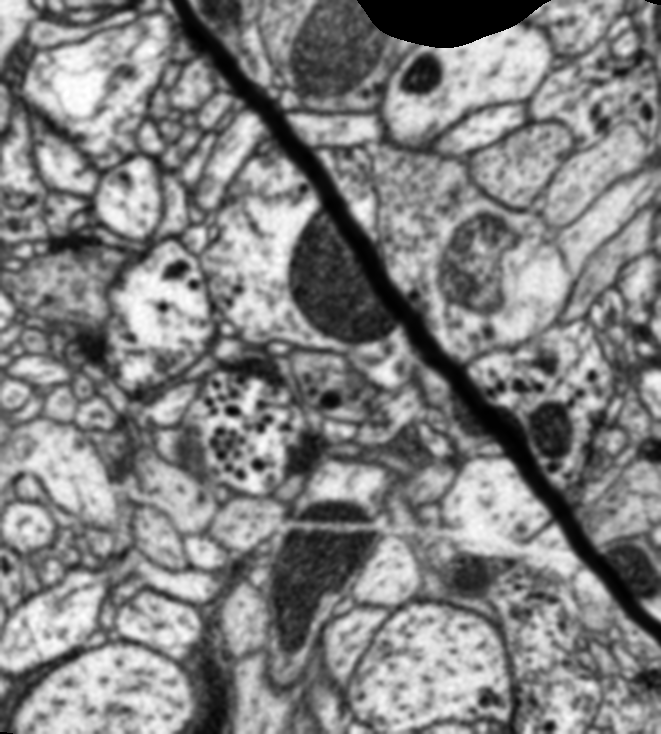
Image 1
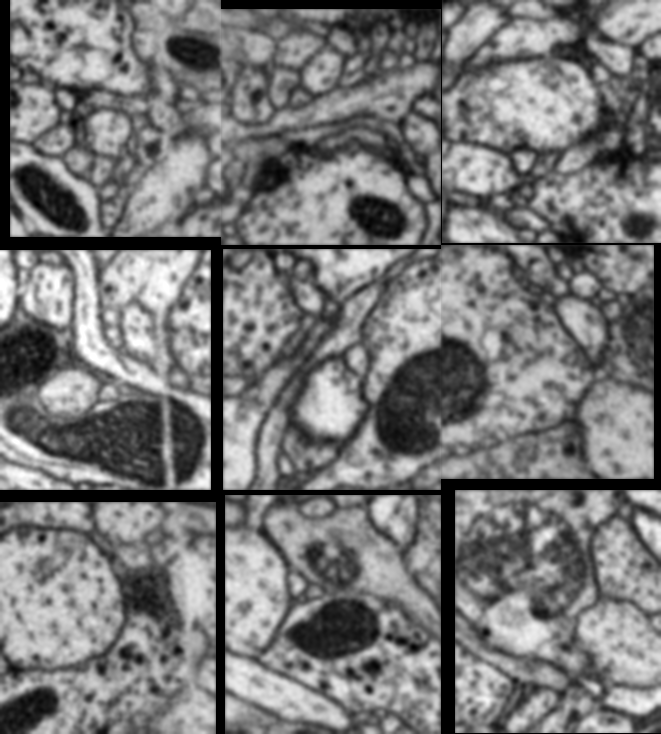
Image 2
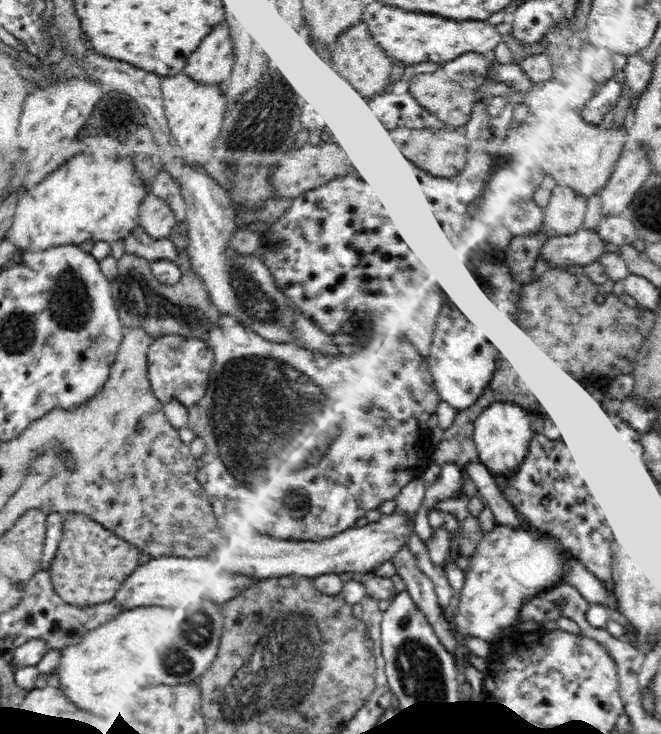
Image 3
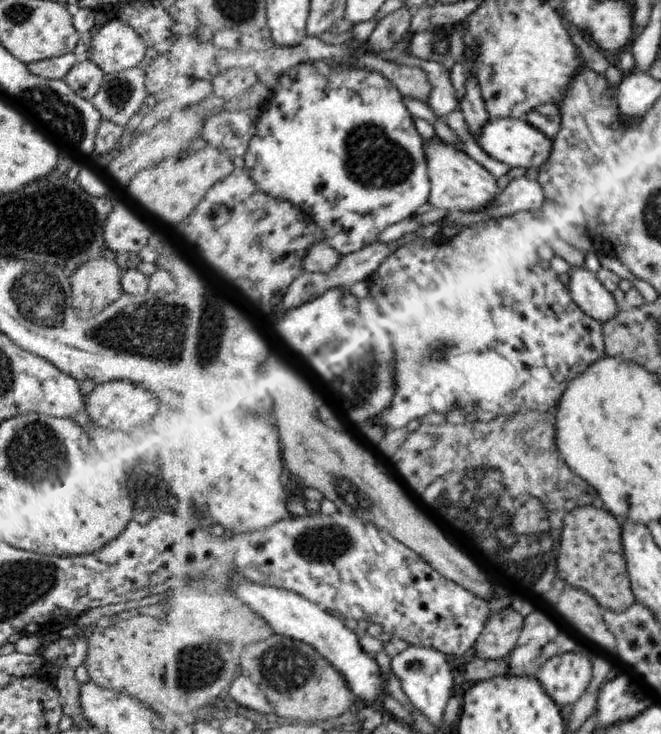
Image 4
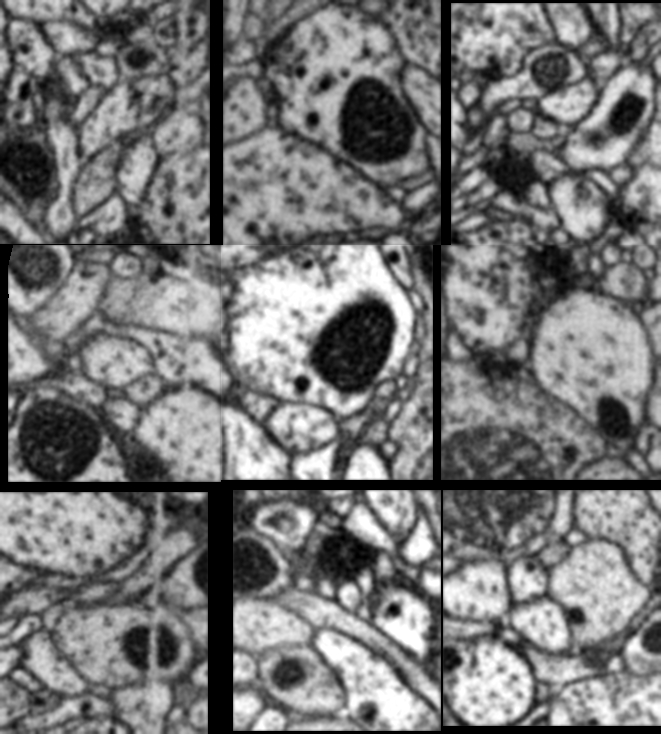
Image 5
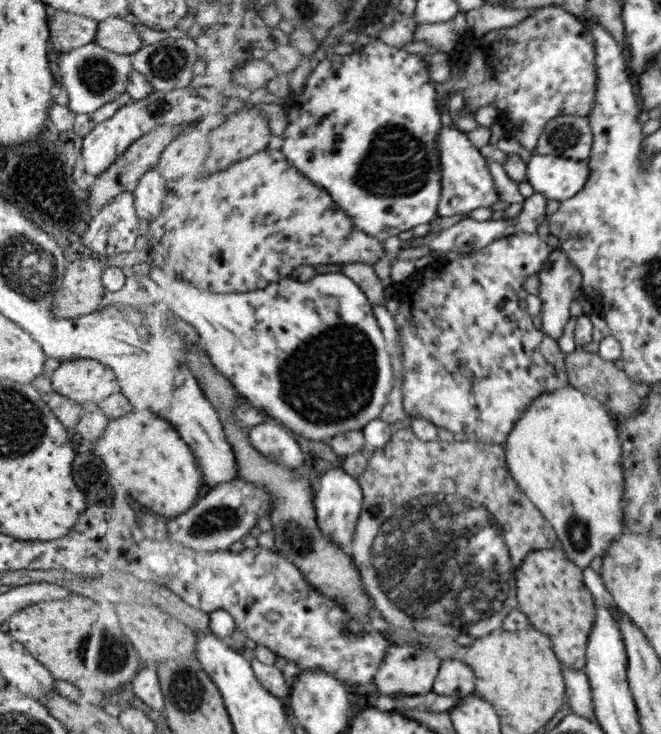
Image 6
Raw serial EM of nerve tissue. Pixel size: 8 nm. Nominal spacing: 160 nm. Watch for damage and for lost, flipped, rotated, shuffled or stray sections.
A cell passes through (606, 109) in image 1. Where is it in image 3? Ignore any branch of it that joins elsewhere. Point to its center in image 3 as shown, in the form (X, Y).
(42, 617)

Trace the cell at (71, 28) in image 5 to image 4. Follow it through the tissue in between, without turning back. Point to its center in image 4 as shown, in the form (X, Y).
(85, 78)

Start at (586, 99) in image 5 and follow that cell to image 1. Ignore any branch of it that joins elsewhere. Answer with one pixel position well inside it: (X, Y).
(129, 203)

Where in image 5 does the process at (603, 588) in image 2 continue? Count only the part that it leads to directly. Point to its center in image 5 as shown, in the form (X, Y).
(613, 502)

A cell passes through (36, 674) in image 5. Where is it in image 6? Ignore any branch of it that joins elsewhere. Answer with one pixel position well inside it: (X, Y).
(18, 667)

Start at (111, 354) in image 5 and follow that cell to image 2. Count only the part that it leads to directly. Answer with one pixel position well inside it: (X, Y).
(122, 519)

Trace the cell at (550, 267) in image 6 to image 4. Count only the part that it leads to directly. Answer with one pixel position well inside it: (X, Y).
(586, 290)

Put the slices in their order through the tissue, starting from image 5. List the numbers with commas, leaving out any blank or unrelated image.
5, 6, 4, 2, 1, 3

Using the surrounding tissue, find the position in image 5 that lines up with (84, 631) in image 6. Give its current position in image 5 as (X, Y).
(139, 640)

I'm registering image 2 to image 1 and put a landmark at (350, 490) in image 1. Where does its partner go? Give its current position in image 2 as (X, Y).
(204, 455)

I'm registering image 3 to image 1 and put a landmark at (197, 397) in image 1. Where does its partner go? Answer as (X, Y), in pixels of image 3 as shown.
(410, 274)

